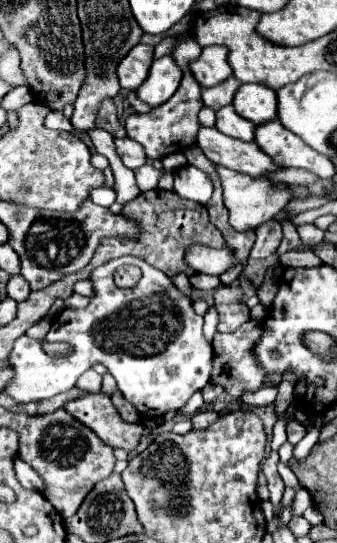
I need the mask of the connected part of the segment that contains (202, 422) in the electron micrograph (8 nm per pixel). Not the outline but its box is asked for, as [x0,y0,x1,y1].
[192,411,218,429]

